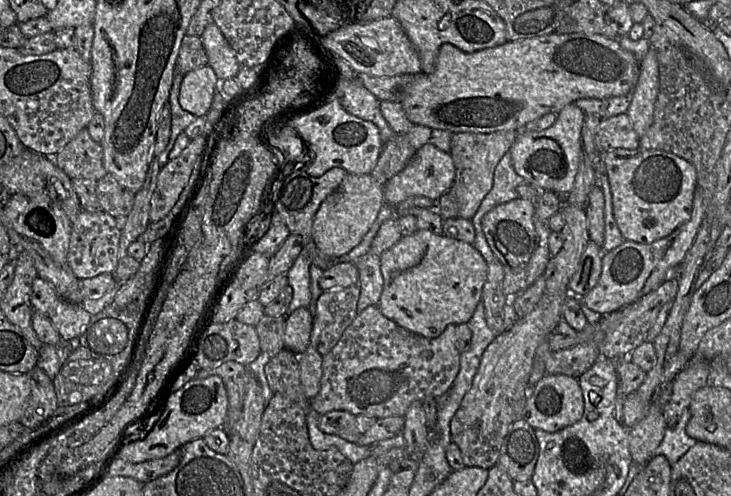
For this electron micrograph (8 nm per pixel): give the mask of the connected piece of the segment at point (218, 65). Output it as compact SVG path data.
M210 23L200 38L208 56L208 65L217 77L225 80L235 78L241 65L218 26Z

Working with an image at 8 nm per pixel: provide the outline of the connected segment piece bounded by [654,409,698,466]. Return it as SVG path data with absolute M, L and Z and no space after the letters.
M685 409L675 426L666 429L662 442L654 452L654 455L665 456L671 466L698 442L686 432L690 417L690 409Z

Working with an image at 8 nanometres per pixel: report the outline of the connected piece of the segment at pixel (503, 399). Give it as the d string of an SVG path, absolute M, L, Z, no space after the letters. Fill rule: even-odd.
M564 204L561 213L565 220L560 231L564 242L561 250L550 257L542 275L545 290L541 299L529 314L497 334L487 346L472 385L450 421L451 442L460 449L465 467L489 469L496 465L509 426L524 417L526 399L531 389L529 379L537 349L561 320L568 283L590 241L585 208Z

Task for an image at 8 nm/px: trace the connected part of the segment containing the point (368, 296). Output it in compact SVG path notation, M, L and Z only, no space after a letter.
M366 253L355 262L359 271L360 290L357 304L358 313L368 306L377 305L383 289L383 276L380 268L380 256Z

